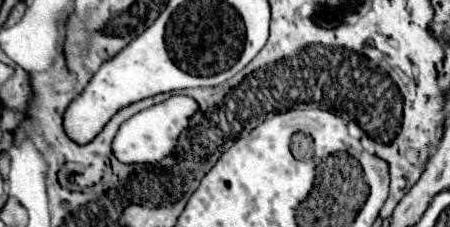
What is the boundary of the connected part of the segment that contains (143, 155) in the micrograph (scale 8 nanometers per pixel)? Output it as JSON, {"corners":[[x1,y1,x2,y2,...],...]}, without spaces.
{"corners":[[171,95,167,101,133,115,119,127,119,131,113,139,111,151,113,151,115,159,125,165,135,165,135,163,157,165,159,161,163,161,163,157,169,157,175,151,177,139,189,127,193,115,197,113,197,107,199,107,197,101,191,97]]}

